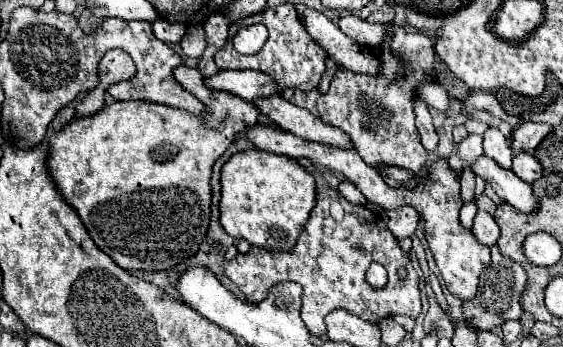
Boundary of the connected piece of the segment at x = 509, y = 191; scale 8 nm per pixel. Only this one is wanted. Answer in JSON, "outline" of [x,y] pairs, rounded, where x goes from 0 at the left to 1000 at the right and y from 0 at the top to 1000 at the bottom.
{"outline":[[[854,444],[837,473],[833,490],[840,501],[847,501],[851,513],[865,519],[893,582],[904,582],[908,594],[915,594],[925,611],[947,611],[950,605],[954,576],[943,553],[943,536],[933,530],[925,513],[918,513],[908,490],[893,490],[883,467],[872,467],[872,455],[865,455],[861,444]]]}

